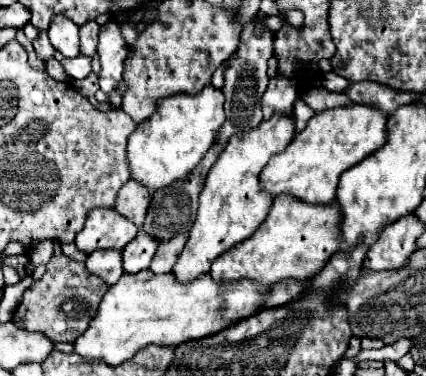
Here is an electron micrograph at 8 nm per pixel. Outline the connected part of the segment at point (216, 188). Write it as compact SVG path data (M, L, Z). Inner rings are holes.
M274 113L270 119L260 121L258 127L244 131L238 137L234 135L226 143L224 151L220 153L220 157L216 159L206 177L204 189L200 193L200 207L196 221L192 225L186 247L180 253L172 271L182 283L202 273L208 273L212 261L218 255L222 255L236 243L248 239L268 217L274 197L260 187L260 171L266 167L272 155L288 147L288 143L294 139L294 131L296 125L292 113L290 115Z

